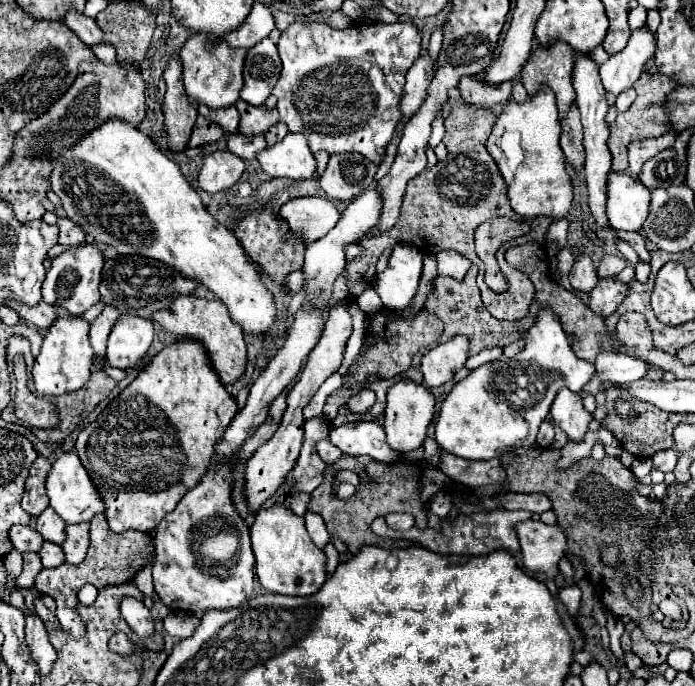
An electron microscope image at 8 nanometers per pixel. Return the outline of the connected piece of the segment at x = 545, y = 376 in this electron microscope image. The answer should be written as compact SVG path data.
M544 307L526 335L526 349L522 353L512 359L496 359L480 365L452 387L436 421L436 443L456 457L474 461L488 461L510 449L532 447L556 393L562 387L580 393L592 375L596 375L594 363L574 355L560 317Z

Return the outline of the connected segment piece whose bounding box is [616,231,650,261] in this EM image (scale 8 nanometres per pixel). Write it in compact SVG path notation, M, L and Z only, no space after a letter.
M616 231L616 235L618 235L620 239L624 239L624 241L628 241L628 243L632 245L632 249L638 253L638 257L640 257L640 259L650 261L650 253L646 251L644 237L642 237L638 231L636 231L636 233L634 233L634 231L632 231L632 233L630 233L630 231L626 231L626 233L624 233L624 231Z

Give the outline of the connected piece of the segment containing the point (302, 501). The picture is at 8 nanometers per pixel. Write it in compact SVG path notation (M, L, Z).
M294 491L294 493L288 497L288 507L290 507L290 511L296 513L296 515L304 515L304 513L306 513L308 499L310 499L308 493L298 493L298 491Z

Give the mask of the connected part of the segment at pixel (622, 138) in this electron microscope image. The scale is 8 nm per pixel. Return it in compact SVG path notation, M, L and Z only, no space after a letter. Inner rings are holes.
M656 73L656 75L642 75L636 83L634 83L634 89L638 93L636 101L632 103L632 107L624 113L620 113L616 117L616 121L610 125L610 137L608 137L608 151L612 153L612 171L624 171L628 167L628 161L626 161L626 147L630 141L636 141L636 139L648 139L648 137L658 137L658 135L664 135L666 131L670 131L668 127L668 121L666 121L666 111L664 111L664 101L666 101L666 95L676 87L678 83L668 79L666 75L662 73Z

